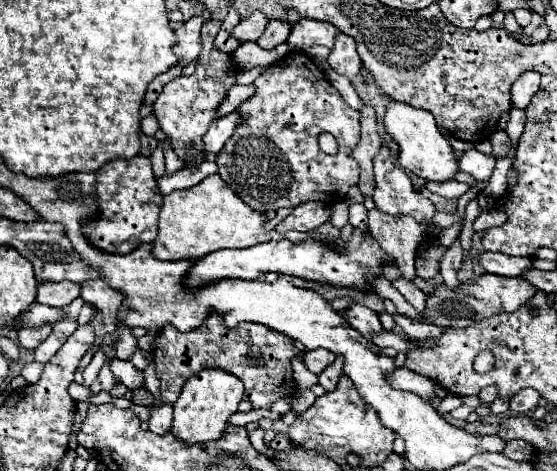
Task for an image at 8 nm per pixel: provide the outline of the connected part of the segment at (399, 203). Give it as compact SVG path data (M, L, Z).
M382 146L382 150L374 158L374 182L376 186L372 198L380 210L392 216L410 214L412 218L416 218L416 222L422 224L432 222L436 208L426 196L414 192L406 172L392 162L388 146Z

